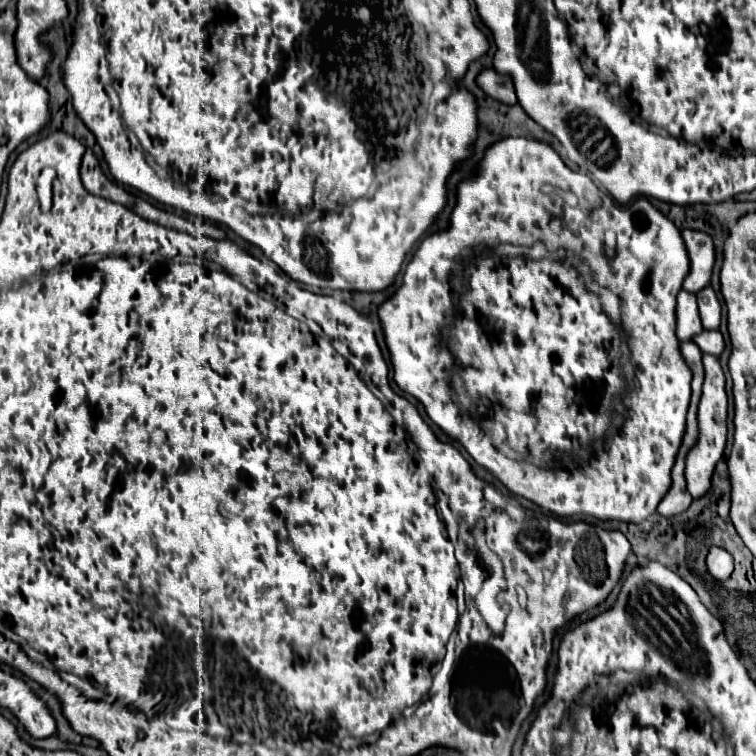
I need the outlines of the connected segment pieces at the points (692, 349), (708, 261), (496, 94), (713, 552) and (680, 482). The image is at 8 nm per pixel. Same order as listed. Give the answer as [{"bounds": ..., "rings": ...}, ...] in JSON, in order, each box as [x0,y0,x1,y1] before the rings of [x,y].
[{"bounds":[680,340,704,406],"rings":[[[692,340],[688,342],[680,342],[680,354],[686,360],[686,364],[692,370],[692,398],[690,398],[690,406],[698,404],[698,398],[702,394],[702,378],[704,378],[704,370],[702,370],[702,352],[698,350],[698,346],[694,346]]]},{"bounds":[682,230,714,292],"rings":[[[682,230],[682,240],[686,244],[690,256],[690,272],[684,278],[682,288],[686,292],[698,292],[702,286],[710,284],[712,268],[714,268],[714,242],[708,234],[696,230]]]},{"bounds":[476,68,516,104],"rings":[[[490,68],[490,70],[482,70],[478,74],[476,82],[494,100],[504,102],[504,104],[516,104],[514,84],[512,84],[512,78],[508,74],[498,74],[494,68]]]},{"bounds":[706,546,734,580],"rings":[[[712,546],[712,548],[708,550],[706,564],[708,564],[708,572],[710,572],[714,578],[718,578],[718,580],[726,580],[726,578],[732,574],[732,570],[734,570],[732,556],[730,556],[726,550],[718,548],[718,546]]]},{"bounds":[656,424,696,518],"rings":[[[692,424],[692,430],[684,430],[684,436],[682,436],[682,446],[676,454],[676,460],[674,460],[674,466],[672,466],[672,486],[670,490],[666,492],[666,496],[660,500],[656,512],[670,518],[674,514],[680,514],[682,510],[686,510],[686,506],[690,506],[692,502],[692,496],[688,494],[686,490],[686,480],[682,478],[684,474],[684,458],[688,454],[688,448],[694,444],[694,436],[696,436],[696,424]]]}]

